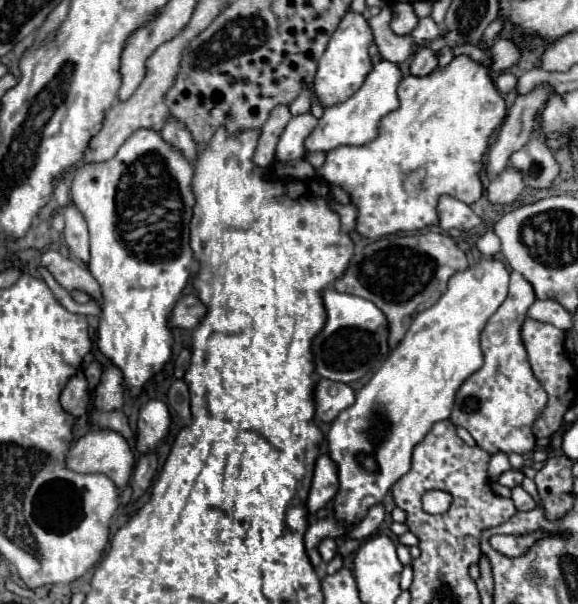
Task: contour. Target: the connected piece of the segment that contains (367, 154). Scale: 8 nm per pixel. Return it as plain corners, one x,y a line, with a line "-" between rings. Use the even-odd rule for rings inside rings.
497,38
491,48
493,64
485,68
475,64
467,56
457,56
447,68
437,68
427,78
407,76
399,82
397,96
401,106
387,114
381,122
381,132
375,142
367,146
341,146
339,150
331,150
327,154
325,164
317,168
315,176
329,184
343,188
351,202
357,206
357,222
355,230
365,238
379,238
395,232
415,232
427,226
437,224
437,198
441,194
451,194
457,200
471,204
481,196
481,180
479,170
483,168
483,154
489,146
489,136
503,122
507,110
505,102
491,80
491,70
507,70
519,60
519,50
513,42

